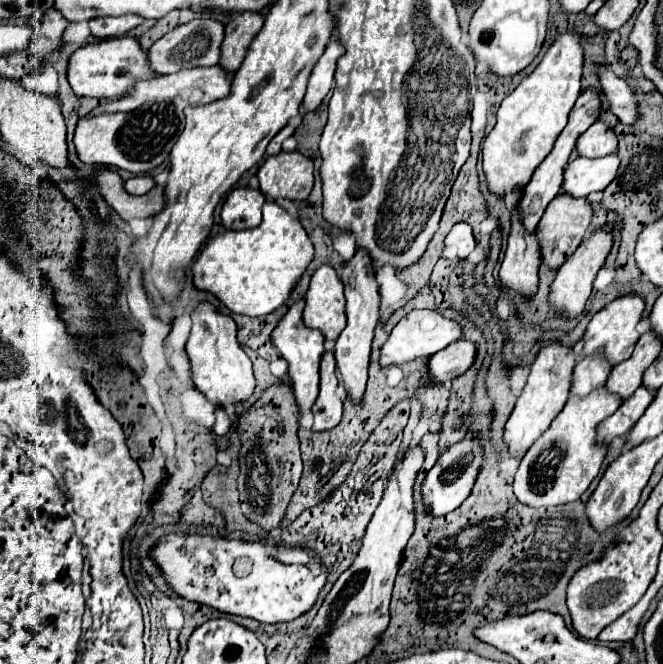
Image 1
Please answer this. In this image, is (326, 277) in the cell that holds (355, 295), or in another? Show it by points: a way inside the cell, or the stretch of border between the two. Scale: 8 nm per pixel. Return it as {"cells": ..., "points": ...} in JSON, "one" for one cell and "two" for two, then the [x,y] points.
{"cells":"two","points":[[332,348],[347,325],[344,284],[340,277]]}

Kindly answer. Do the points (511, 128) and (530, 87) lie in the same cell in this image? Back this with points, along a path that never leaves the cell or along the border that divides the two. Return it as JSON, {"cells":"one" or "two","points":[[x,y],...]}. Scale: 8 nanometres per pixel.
{"cells":"one","points":[[511,126]]}

